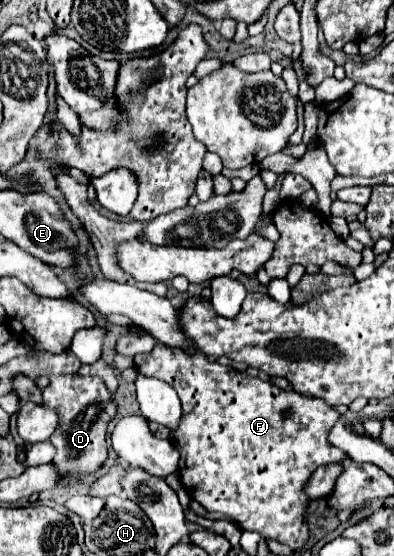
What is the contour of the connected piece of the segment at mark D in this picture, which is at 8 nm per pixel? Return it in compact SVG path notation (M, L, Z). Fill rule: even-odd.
M52 376L50 386L42 392L44 404L56 410L60 422L56 432L50 436L56 454L50 464L60 472L62 486L76 486L90 474L94 474L108 458L106 432L110 420L116 416L116 404L102 378L74 376Z

